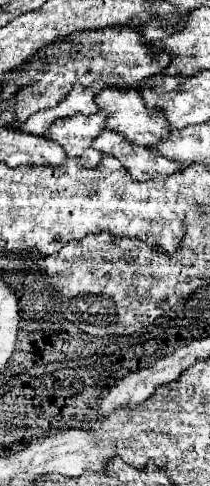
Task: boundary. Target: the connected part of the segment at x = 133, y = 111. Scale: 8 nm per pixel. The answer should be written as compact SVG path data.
M104 88L94 96L94 102L108 114L106 130L120 132L128 142L150 146L158 142L162 134L170 134L170 126L166 126L162 118L154 118L154 114L142 106L142 98L138 98L136 90L120 92Z

